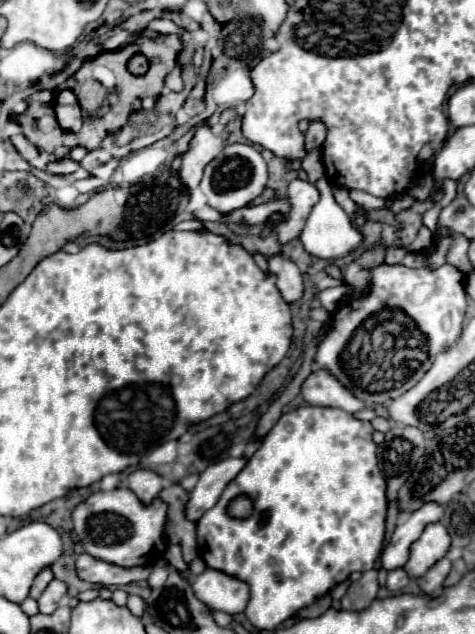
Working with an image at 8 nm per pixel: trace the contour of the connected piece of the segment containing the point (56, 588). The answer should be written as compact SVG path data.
M53 580L45 592L41 594L41 598L37 600L39 602L39 612L41 614L53 614L53 610L57 608L59 600L67 594L67 584L61 582L61 580Z

